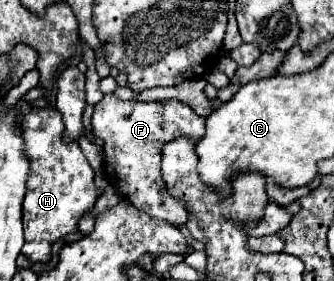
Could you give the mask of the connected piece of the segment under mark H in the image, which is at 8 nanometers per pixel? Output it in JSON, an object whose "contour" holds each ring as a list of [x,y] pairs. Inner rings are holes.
{"contour":[[[33,108],[23,115],[23,141],[25,157],[31,165],[27,177],[27,191],[23,199],[23,227],[25,245],[21,253],[31,263],[47,263],[52,257],[52,245],[63,235],[79,231],[77,223],[81,215],[91,209],[97,201],[93,185],[93,169],[85,159],[81,147],[73,143],[63,143],[63,119],[56,109]]]}

